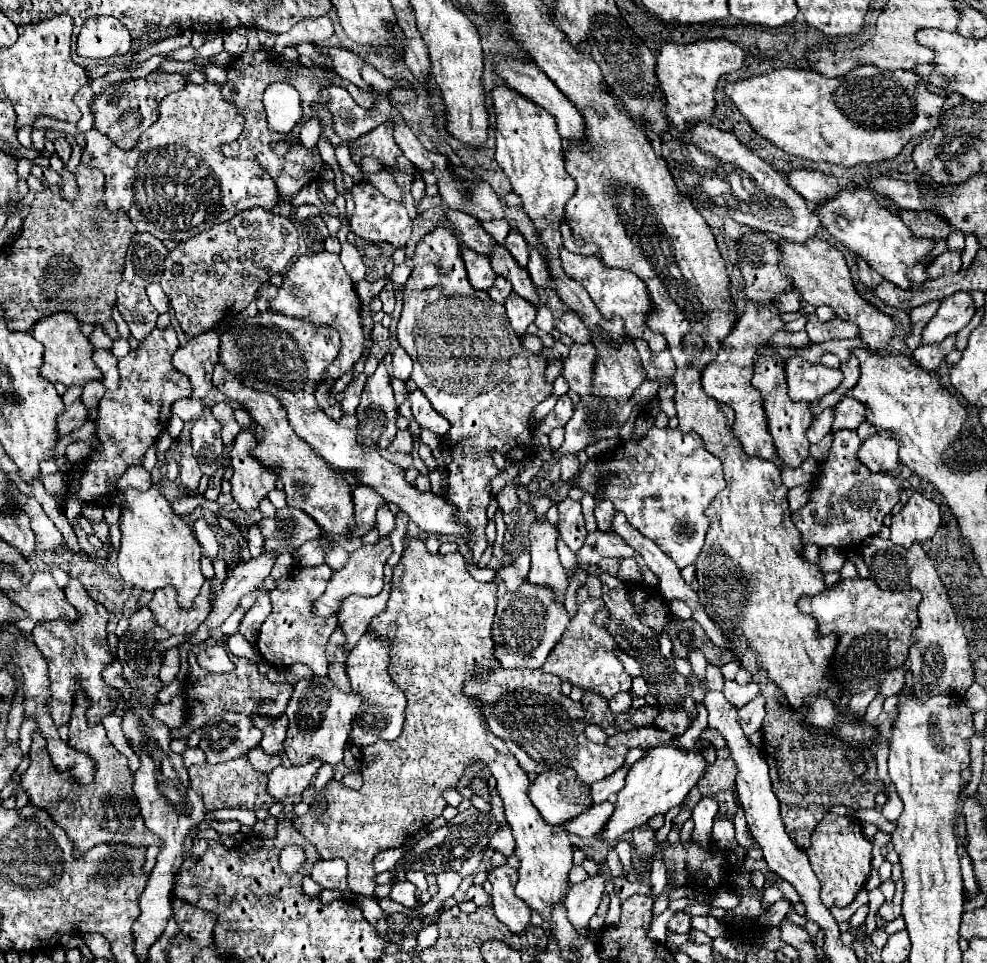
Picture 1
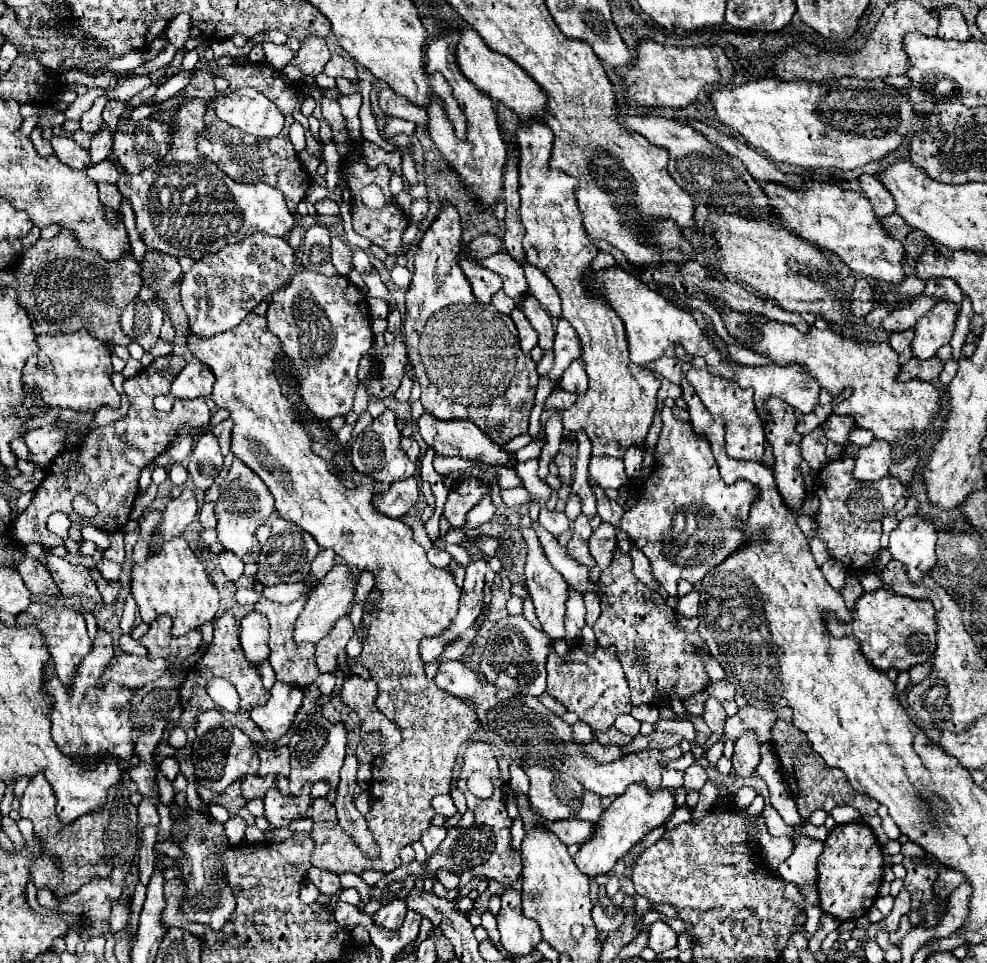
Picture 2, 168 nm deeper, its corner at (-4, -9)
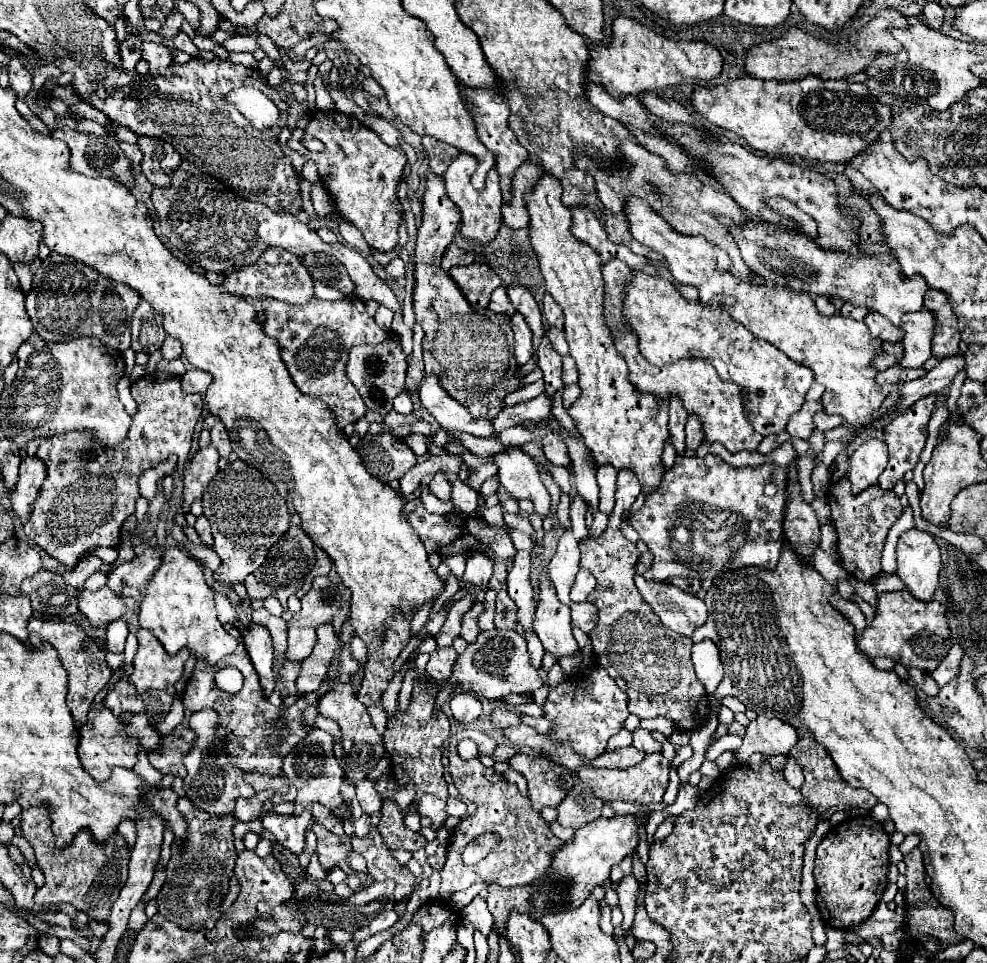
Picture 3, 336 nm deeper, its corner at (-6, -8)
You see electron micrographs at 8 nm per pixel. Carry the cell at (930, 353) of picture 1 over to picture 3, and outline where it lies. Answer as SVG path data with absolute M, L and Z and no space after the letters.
M893 365L889 367L887 371L879 373L877 375L877 385L885 385L885 383L903 383L903 381L909 381L909 379L915 379L915 377L921 377L925 371L921 369L903 369L899 365Z

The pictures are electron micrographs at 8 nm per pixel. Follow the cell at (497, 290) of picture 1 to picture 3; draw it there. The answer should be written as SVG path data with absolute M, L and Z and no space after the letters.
M497 287L497 289L491 293L489 309L491 309L493 313L503 313L503 315L509 315L509 317L515 313L511 301L507 299L507 289L505 289L505 287Z

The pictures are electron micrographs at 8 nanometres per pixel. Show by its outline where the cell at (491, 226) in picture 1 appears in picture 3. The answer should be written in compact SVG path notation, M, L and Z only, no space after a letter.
M449 245L447 251L445 251L445 255L443 255L443 259L441 259L441 267L443 267L445 271L449 271L453 265L469 265L469 263L473 263L473 261L475 261L475 257L473 257L471 253L465 253L465 251L461 251L459 247Z

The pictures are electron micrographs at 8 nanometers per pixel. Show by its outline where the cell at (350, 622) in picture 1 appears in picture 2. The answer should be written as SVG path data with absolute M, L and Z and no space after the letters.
M343 616L337 620L335 628L317 642L317 652L315 652L315 662L321 672L333 672L337 666L337 656L341 650L345 650L347 642L353 638L355 626L349 616Z

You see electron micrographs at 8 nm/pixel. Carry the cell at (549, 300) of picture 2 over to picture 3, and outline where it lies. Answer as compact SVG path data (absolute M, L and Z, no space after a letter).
M545 293L543 297L543 317L547 321L547 325L555 325L559 329L563 329L563 315L561 315L561 307L553 301L553 297L549 293Z

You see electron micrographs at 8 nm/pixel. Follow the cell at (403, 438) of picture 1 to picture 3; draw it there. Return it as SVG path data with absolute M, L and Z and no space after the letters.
M409 435L405 439L405 443L411 447L411 451L417 455L417 457L423 457L427 453L427 439L423 435Z

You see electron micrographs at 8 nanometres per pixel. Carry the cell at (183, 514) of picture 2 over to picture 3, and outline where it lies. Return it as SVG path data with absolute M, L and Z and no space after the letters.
M149 547L145 553L137 555L133 561L117 565L109 577L107 577L107 587L121 597L123 587L135 587L135 589L145 589L149 577L161 563L161 549L159 547Z

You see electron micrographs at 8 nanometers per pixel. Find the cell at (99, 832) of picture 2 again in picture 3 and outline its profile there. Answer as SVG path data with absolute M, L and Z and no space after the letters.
M31 807L21 813L21 831L35 851L37 865L45 875L45 885L37 889L35 903L61 905L71 903L77 911L85 911L91 921L107 921L111 903L117 901L119 891L127 881L129 847L123 835L113 835L107 843L95 843L89 831L79 831L73 843L65 849L53 847L53 833L47 807Z

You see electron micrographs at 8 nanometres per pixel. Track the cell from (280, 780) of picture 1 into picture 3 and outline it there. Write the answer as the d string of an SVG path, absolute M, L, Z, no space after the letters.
M303 811L301 815L263 815L263 829L275 835L277 843L293 855L301 855L305 851L305 829L311 821L311 811Z

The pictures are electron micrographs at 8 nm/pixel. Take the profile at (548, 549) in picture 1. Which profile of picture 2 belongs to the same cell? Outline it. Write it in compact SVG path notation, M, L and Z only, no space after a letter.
M527 552L527 590L533 598L537 618L543 630L553 638L565 638L565 602L569 598L569 586L563 576L551 566L545 552Z

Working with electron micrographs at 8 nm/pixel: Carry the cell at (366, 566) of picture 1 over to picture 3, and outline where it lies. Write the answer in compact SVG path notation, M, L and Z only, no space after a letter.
M317 577L313 587L301 597L301 611L287 623L289 645L287 659L303 661L315 647L315 629L321 623L329 623L339 611L341 597L335 593L329 577Z

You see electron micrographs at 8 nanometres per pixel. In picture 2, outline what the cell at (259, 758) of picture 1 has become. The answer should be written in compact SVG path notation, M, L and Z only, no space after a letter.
M247 776L243 780L243 796L247 800L253 800L253 798L263 798L265 792L275 786L275 776Z

